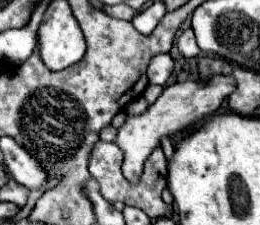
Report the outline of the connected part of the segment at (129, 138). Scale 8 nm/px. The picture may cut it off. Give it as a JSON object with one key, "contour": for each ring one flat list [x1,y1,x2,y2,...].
{"contour":[[210,76,202,80,186,80,186,82,176,82,172,86,166,86,160,98,148,106,148,110,140,116,132,116,124,110,126,122,118,128,116,144,124,150,124,164,122,172,130,182,136,182,138,176,142,174,142,166,150,152,160,146,162,136,172,136,186,126,192,126,201,119,214,114,221,106,223,100,236,89,232,76]]}

